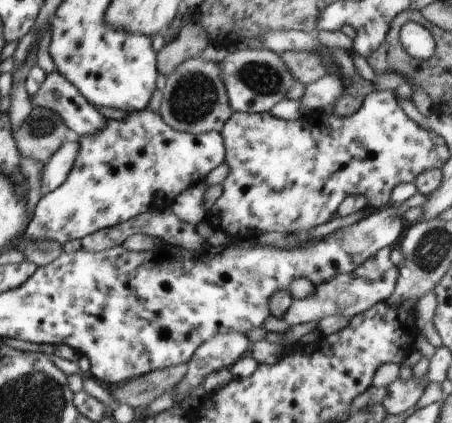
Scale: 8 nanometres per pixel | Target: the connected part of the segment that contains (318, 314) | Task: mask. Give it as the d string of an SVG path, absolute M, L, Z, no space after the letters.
M389 247L380 249L372 258L357 269L353 269L351 273L337 273L333 279L313 285L314 293L311 296L302 299L292 298L292 303L282 320L289 327L293 327L301 323L319 321L332 315L352 318L373 305L379 304L380 301L388 300L393 294L397 277L399 277L398 266L393 265L390 260L391 251Z

